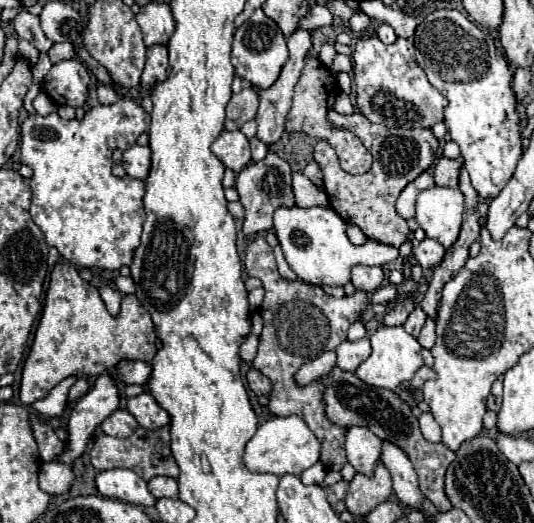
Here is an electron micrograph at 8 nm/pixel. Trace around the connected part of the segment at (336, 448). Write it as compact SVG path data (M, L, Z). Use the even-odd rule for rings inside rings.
M257 236L245 256L245 270L249 276L259 278L265 288L265 298L259 308L263 316L263 332L259 336L259 348L255 356L255 370L265 374L271 380L269 410L277 416L297 414L305 420L309 430L321 442L321 462L327 470L341 470L347 462L345 458L345 436L347 430L331 424L323 408L323 384L313 382L309 386L299 386L295 382L295 372L301 364L321 356L325 350L335 350L341 342L347 340L347 330L355 320L361 320L361 314L369 302L367 294L357 290L353 296L333 298L325 294L319 286L307 284L303 280L289 282L277 272L275 256L271 246L263 236Z

